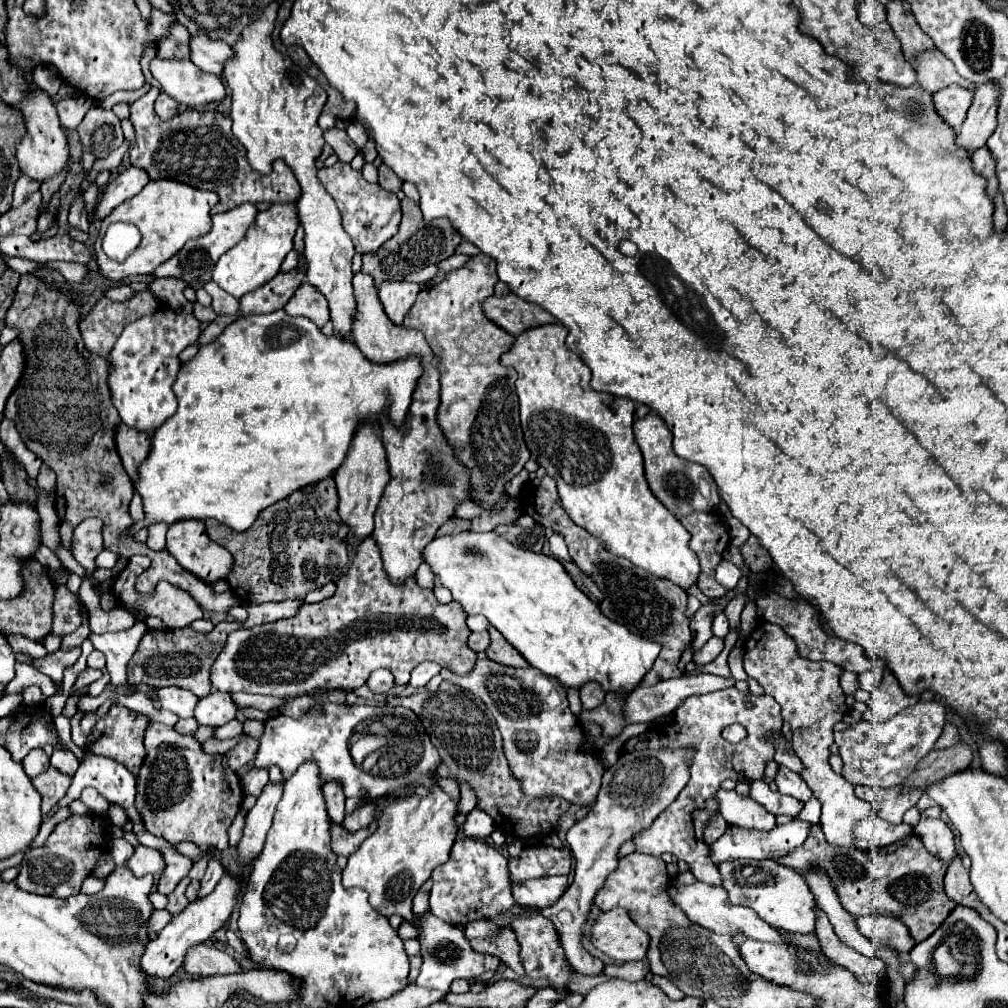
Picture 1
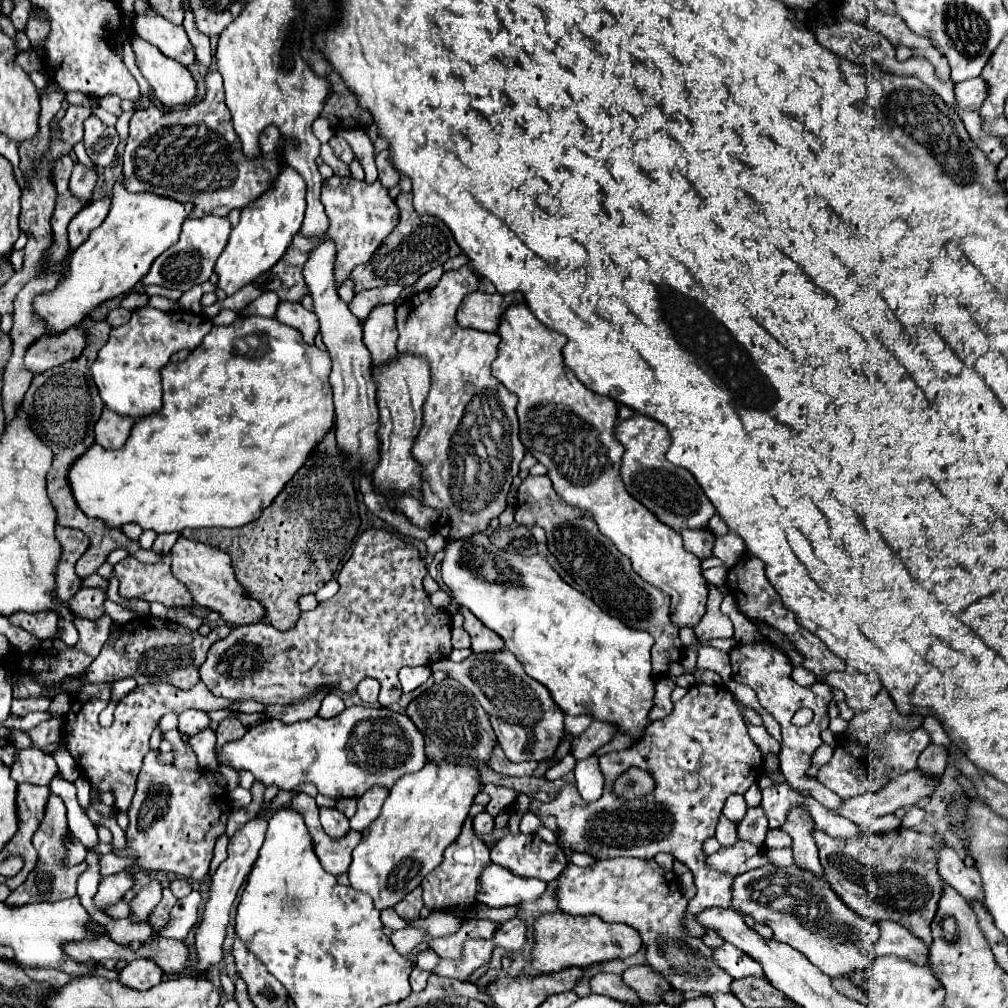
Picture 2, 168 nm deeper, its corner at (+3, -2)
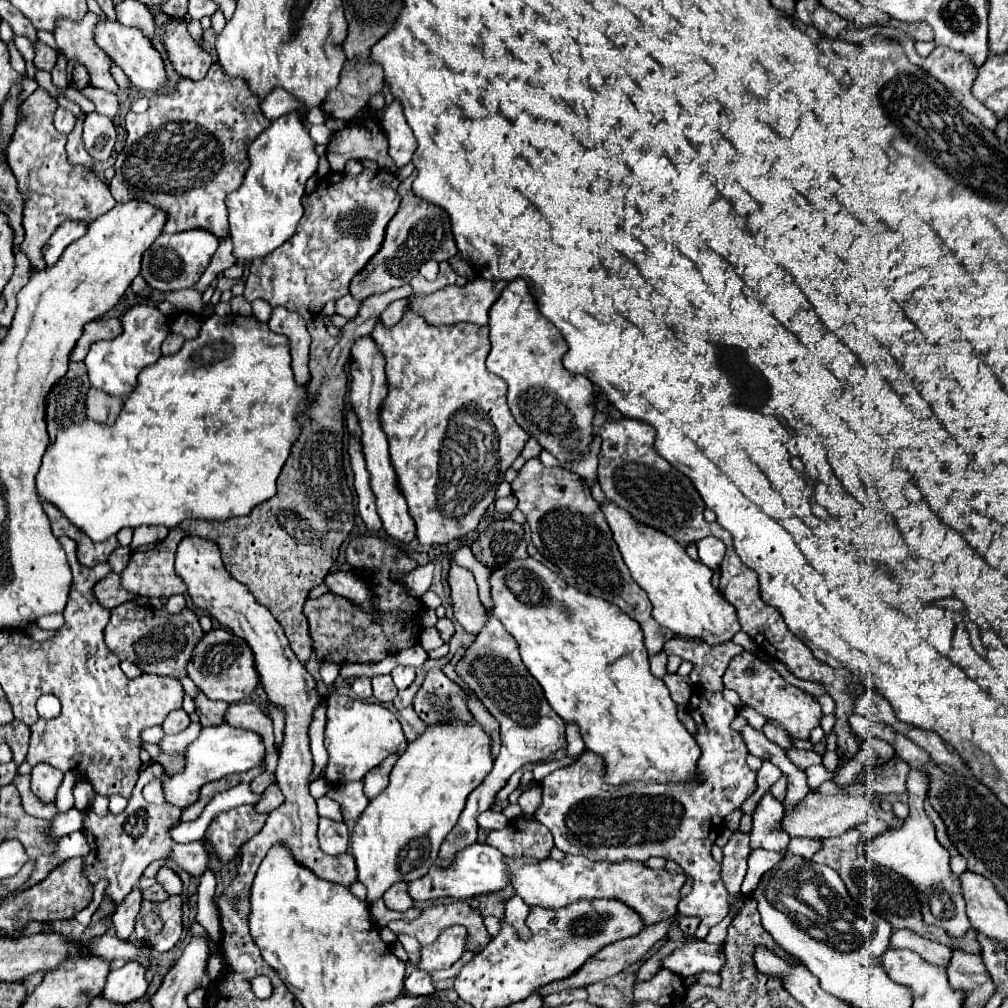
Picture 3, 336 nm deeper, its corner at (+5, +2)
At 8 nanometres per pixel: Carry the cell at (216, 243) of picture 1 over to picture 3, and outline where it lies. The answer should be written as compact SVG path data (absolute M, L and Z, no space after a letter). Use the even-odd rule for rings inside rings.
M192 229L174 235L162 233L154 241L154 245L142 255L140 275L156 291L178 291L178 289L194 287L200 275L206 271L216 249L218 249L218 239L204 229Z

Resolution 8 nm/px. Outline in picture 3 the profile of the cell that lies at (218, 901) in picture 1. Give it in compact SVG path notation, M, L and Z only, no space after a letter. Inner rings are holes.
M128 961L124 967L110 971L102 995L116 1005L126 1005L126 1003L138 1001L148 989L144 971L146 969L142 965L138 965L136 961Z

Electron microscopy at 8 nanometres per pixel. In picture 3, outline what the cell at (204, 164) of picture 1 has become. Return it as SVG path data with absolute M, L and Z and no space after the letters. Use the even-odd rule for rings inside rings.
M212 63L204 79L180 79L176 91L152 95L146 113L126 115L128 139L114 163L116 173L110 181L112 197L118 203L136 199L162 209L166 213L166 225L162 233L204 229L224 241L228 237L228 211L224 199L228 193L242 185L242 177L248 169L248 145L254 141L254 137L258 137L258 133L268 127L270 121L262 115L258 97L246 89L246 83L238 77L226 77L226 73L222 73L222 67Z

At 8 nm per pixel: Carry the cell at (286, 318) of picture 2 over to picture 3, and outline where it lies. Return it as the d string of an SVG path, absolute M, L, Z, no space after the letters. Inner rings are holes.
M282 307L272 311L272 317L268 321L268 327L274 333L286 335L290 341L290 355L292 355L292 371L298 385L308 383L310 371L308 371L308 347L310 347L310 335L306 331L306 323L298 313L286 311Z

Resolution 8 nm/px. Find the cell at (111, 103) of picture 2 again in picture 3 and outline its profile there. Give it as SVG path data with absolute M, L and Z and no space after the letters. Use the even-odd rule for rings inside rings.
M86 13L82 21L58 21L54 37L68 59L78 59L80 63L86 65L94 87L116 93L118 85L110 73L110 59L94 43L96 21L98 17L94 13Z

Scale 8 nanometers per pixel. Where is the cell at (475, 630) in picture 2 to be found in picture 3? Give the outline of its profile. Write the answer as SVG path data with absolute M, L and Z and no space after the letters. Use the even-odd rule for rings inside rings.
M450 563L448 571L448 585L450 585L450 597L452 597L452 609L456 621L468 631L478 633L486 623L486 613L480 605L476 581L470 569L458 567L456 563Z

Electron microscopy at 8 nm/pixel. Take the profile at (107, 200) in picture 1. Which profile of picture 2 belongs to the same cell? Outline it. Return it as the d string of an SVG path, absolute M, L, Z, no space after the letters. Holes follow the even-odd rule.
M104 195L92 203L88 203L72 221L68 227L68 239L70 239L70 249L78 249L108 215L108 209L112 205L112 195Z

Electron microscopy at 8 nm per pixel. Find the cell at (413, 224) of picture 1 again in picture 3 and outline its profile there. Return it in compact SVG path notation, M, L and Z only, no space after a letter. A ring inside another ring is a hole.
M412 173L398 187L402 203L400 203L396 217L388 223L382 249L370 259L370 263L350 283L350 295L356 301L364 301L366 297L370 297L374 293L384 293L394 287L402 287L418 273L418 269L426 261L434 259L440 263L440 261L448 261L450 257L454 257L458 253L456 241L452 237L448 213L442 207L436 207L412 193L414 177L416 175Z

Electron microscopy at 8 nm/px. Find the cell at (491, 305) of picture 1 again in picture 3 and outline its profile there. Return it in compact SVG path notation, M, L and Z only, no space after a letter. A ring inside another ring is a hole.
M476 279L466 283L464 287L458 285L448 285L436 293L430 295L414 295L408 299L408 309L424 317L426 323L430 325L452 325L460 321L476 323L476 325L488 325L488 309L492 303L498 299L502 289L506 287L506 281L486 281L486 279Z

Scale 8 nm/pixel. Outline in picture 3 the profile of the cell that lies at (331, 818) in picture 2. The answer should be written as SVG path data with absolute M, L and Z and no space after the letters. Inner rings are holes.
M320 819L320 827L318 827L318 843L322 853L338 857L342 853L348 851L348 829L344 823L336 823L330 819Z

